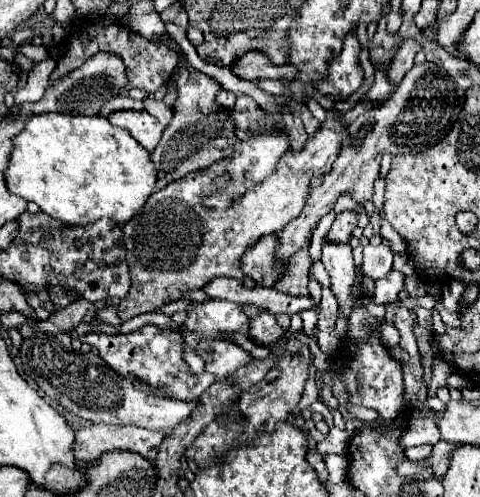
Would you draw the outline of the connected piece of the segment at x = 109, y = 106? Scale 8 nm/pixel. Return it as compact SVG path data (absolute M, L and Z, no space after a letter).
M113 97L101 107L101 113L107 117L109 113L119 111L119 109L143 109L143 101L137 101L131 97Z

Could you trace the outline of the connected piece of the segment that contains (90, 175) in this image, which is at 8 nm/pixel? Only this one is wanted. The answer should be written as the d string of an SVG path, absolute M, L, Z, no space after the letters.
M39 113L13 139L13 153L5 171L9 191L33 201L39 209L65 225L89 225L97 219L109 217L125 225L149 199L157 183L157 169L151 153L141 147L125 129L113 127L103 115L73 117L65 113Z

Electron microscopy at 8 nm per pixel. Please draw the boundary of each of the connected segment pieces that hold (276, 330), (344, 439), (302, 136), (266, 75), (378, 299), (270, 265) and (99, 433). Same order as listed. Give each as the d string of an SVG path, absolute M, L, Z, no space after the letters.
M263 313L263 315L251 319L249 339L253 343L271 345L271 343L275 343L275 339L279 339L279 335L283 335L283 329L279 327L279 323L275 321L275 317L271 313Z
M333 427L333 429L327 433L327 437L325 437L321 443L317 443L317 453L319 453L321 457L331 455L331 453L335 453L335 455L347 455L349 441L351 441L351 435L349 435L347 431L341 431L341 429Z
M292 114L283 115L283 122L285 128L291 138L291 149L293 151L300 151L305 145L308 134L306 133L303 123L298 117L293 117Z
M253 49L243 55L235 65L233 73L241 79L257 81L257 79L295 79L297 68L293 65L275 65L263 51Z
M389 271L383 279L375 281L375 293L373 293L373 301L377 305L387 305L393 303L399 295L399 291L403 289L403 279L405 275L399 271Z
M265 235L253 247L249 247L239 261L243 275L251 277L263 287L275 285L279 273L283 273L283 267L275 267L275 247L277 235Z
M89 423L75 431L73 455L75 461L87 463L97 459L101 453L115 449L129 449L145 455L147 459L155 459L163 439L165 435L161 431L147 431L133 425L119 427L119 425Z

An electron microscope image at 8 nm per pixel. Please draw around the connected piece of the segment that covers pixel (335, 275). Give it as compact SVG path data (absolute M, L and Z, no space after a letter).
M323 243L323 265L331 277L331 291L339 301L339 313L349 317L353 307L351 285L355 283L355 263L349 243Z

